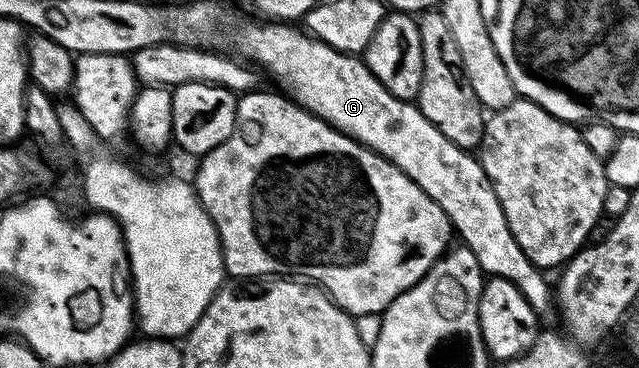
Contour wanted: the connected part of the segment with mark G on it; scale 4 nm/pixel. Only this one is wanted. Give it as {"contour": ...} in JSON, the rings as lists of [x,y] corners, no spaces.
{"contour":[[[260,22],[257,25],[238,34],[238,42],[249,61],[255,62],[259,67],[266,67],[270,73],[288,82],[293,103],[313,112],[319,120],[325,120],[339,132],[345,132],[358,143],[365,144],[372,152],[389,160],[395,168],[403,170],[431,200],[442,206],[458,240],[460,236],[459,243],[468,248],[474,258],[478,258],[481,272],[518,286],[526,302],[530,302],[530,306],[536,311],[537,317],[550,315],[552,308],[554,312],[553,285],[552,288],[548,285],[548,280],[544,277],[547,275],[534,262],[530,262],[530,258],[526,258],[522,246],[518,246],[514,234],[510,234],[510,226],[506,222],[506,214],[502,214],[498,194],[494,194],[494,186],[488,181],[486,170],[471,151],[454,146],[454,142],[450,142],[450,138],[446,138],[446,134],[442,134],[442,130],[438,130],[438,126],[434,126],[434,122],[430,122],[430,118],[426,118],[415,103],[400,100],[390,94],[390,90],[386,90],[386,86],[382,86],[378,78],[374,78],[359,55],[339,52],[303,29],[286,22]]]}

